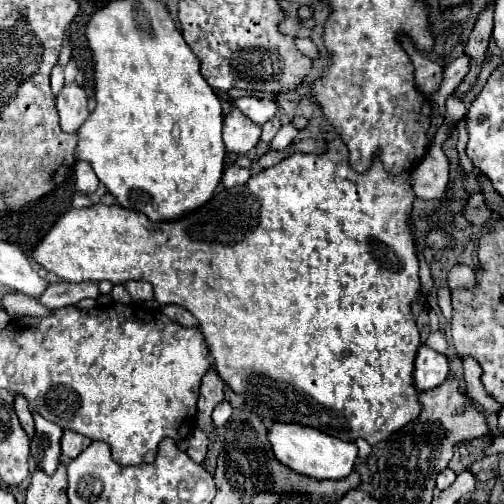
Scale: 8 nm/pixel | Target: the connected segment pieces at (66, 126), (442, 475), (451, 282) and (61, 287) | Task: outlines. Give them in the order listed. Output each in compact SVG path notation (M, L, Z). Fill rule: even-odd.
M76 83L66 85L58 93L56 109L60 115L60 127L62 127L62 131L68 131L68 133L78 131L90 115L86 109L86 93Z
M444 469L444 471L440 471L438 477L436 477L436 487L442 491L442 489L450 487L450 485L454 483L454 479L456 479L456 473L454 473L452 469Z
M454 265L452 271L448 273L448 287L450 287L450 291L454 291L458 287L466 287L466 289L476 287L474 271L468 265Z
M60 281L48 287L48 291L44 295L38 297L38 301L50 309L60 309L60 307L68 307L78 303L80 299L92 297L96 299L98 287L96 283L68 283L68 281Z

